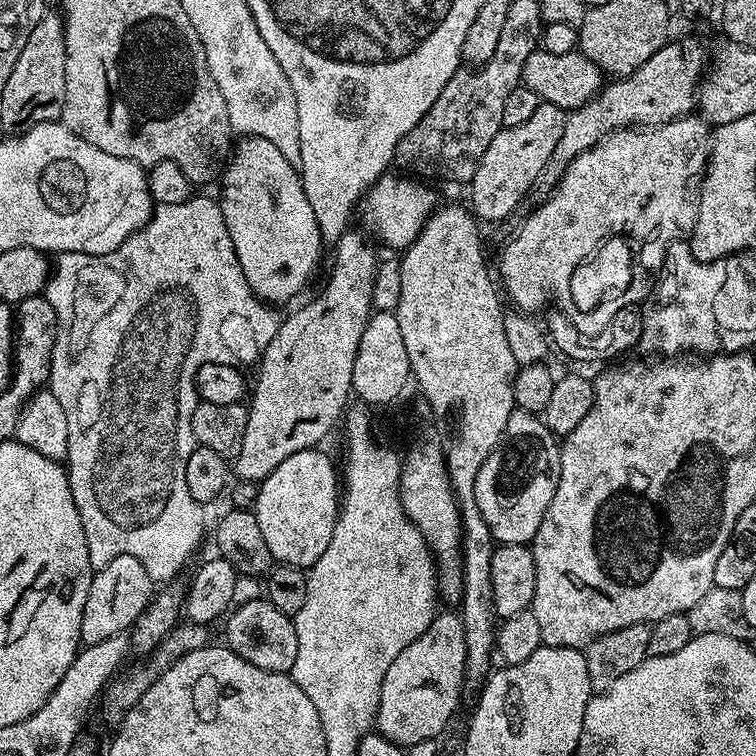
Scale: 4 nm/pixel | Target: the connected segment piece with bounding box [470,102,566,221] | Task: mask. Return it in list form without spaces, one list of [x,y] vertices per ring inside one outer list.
[[[542,102],[538,106],[538,110],[534,110],[534,115],[528,121],[521,122],[519,126],[501,128],[498,134],[494,134],[494,142],[490,142],[490,146],[486,146],[486,154],[482,154],[482,162],[478,162],[478,170],[473,174],[470,181],[473,204],[471,207],[481,221],[506,219],[523,202],[524,195],[531,188],[537,187],[544,168],[554,154],[554,146],[558,146],[558,142],[562,138],[565,115],[566,112],[558,106]]]

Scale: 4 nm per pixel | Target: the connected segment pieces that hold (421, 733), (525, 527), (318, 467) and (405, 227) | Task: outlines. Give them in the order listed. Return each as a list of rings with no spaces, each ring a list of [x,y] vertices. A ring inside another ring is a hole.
[[[452,610],[437,611],[434,622],[390,662],[390,670],[382,678],[375,723],[380,735],[401,746],[436,740],[460,704],[460,691],[466,688],[465,666],[466,630],[462,630],[459,615]]]
[[[514,410],[510,414],[510,418],[506,422],[506,428],[502,430],[500,441],[486,462],[482,462],[482,466],[478,470],[478,478],[474,478],[474,502],[478,506],[478,514],[482,514],[482,522],[486,522],[486,526],[490,526],[490,534],[493,541],[497,545],[502,544],[527,544],[531,545],[533,538],[538,534],[538,526],[542,526],[542,518],[546,514],[546,510],[550,506],[550,502],[554,498],[554,490],[558,486],[558,478],[560,477],[560,444],[557,437],[553,436],[552,431],[544,425],[543,419],[539,415]]]
[[[319,447],[298,450],[259,483],[254,511],[276,564],[307,570],[330,546],[342,492],[338,487],[337,465],[335,468],[331,458],[320,451]]]
[[[385,174],[364,193],[358,205],[358,220],[365,224],[388,248],[403,250],[410,247],[438,207],[435,187],[407,175]]]

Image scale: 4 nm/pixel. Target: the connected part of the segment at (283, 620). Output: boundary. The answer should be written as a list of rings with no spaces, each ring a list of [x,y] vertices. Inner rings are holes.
[[[267,598],[239,604],[227,613],[223,621],[224,636],[228,639],[225,640],[226,647],[262,670],[291,673],[298,658],[298,634],[293,617],[282,614],[282,610],[275,608]]]

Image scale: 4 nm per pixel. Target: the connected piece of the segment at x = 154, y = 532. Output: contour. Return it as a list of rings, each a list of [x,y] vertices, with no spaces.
[[[193,195],[192,199],[181,204],[158,204],[153,207],[152,217],[118,250],[101,256],[87,256],[81,252],[61,252],[55,257],[54,267],[48,277],[46,295],[50,306],[54,306],[56,315],[56,337],[54,354],[50,362],[48,384],[51,392],[62,402],[66,410],[68,435],[68,459],[66,471],[78,514],[82,518],[82,530],[86,534],[86,546],[90,554],[90,566],[94,570],[106,567],[114,558],[133,556],[146,566],[153,582],[172,579],[192,556],[192,551],[200,544],[204,536],[205,509],[194,498],[190,498],[190,489],[186,486],[186,458],[190,458],[193,448],[197,447],[194,430],[190,426],[190,414],[194,414],[198,403],[196,395],[196,372],[210,362],[225,364],[232,358],[232,348],[242,348],[242,366],[257,363],[265,352],[266,346],[278,332],[281,321],[276,318],[265,301],[254,295],[252,287],[242,274],[238,254],[234,254],[234,242],[230,242],[230,230],[226,230],[224,215],[219,203],[208,196]]]

